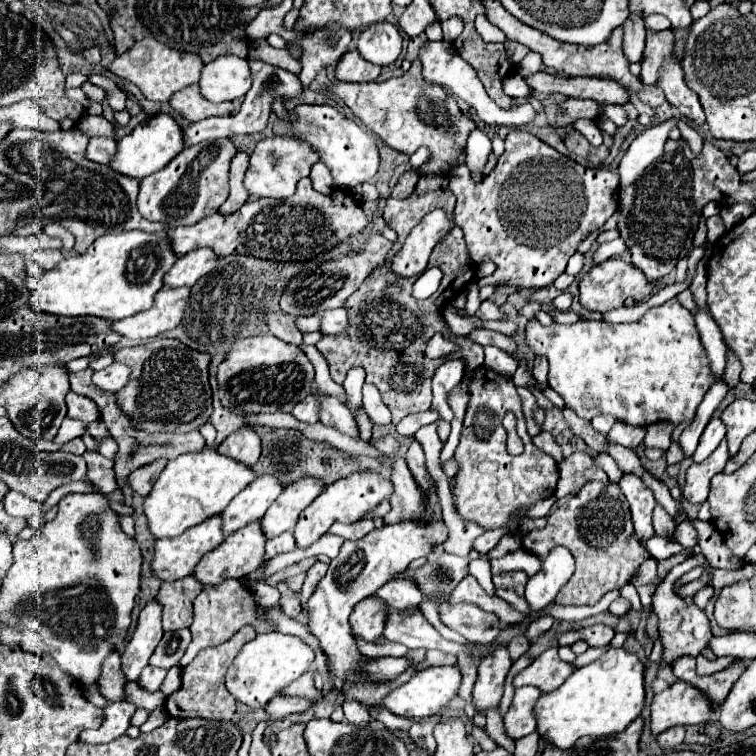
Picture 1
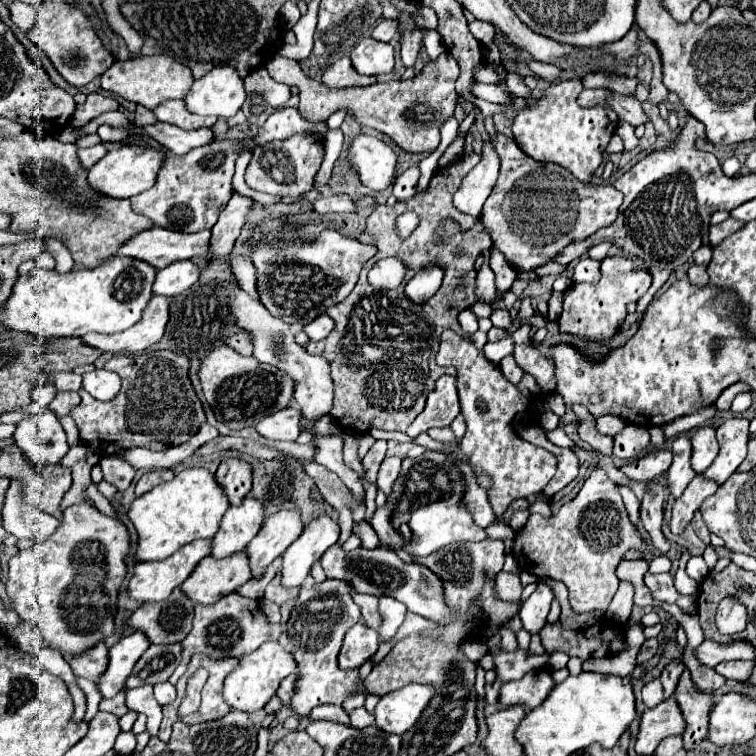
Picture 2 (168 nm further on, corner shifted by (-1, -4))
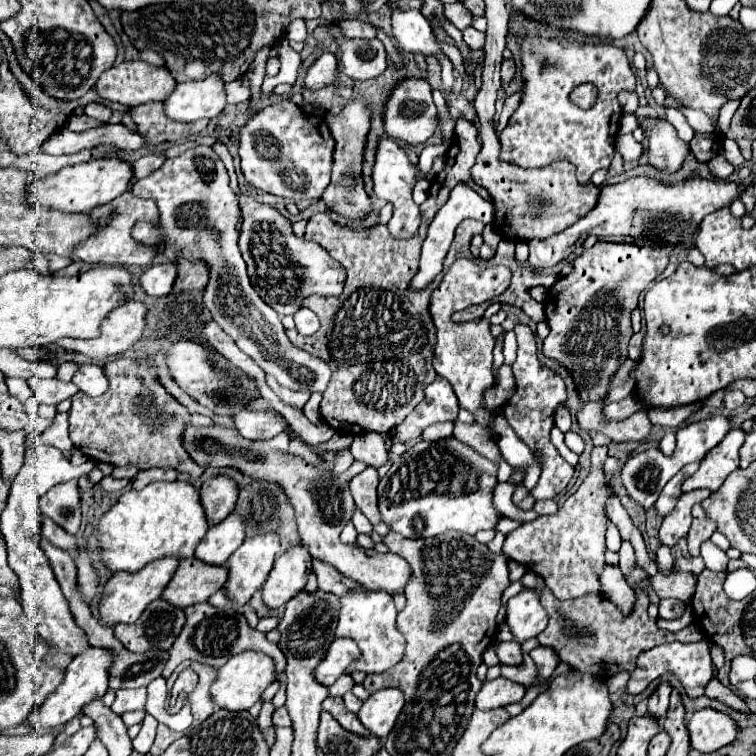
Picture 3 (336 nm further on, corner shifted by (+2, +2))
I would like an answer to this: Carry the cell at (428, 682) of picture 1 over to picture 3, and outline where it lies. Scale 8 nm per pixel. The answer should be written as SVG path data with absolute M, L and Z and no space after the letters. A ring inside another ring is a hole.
M386 688L374 692L358 712L360 722L378 738L386 738L394 728L406 700L400 688Z

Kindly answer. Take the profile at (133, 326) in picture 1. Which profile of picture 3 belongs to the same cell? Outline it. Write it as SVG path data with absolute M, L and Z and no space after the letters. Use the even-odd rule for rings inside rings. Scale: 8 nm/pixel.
M130 300L128 304L120 304L102 322L98 338L62 338L56 342L56 346L70 352L80 352L92 360L116 356L130 350L138 340L142 340L146 328L146 312L148 308L144 302Z

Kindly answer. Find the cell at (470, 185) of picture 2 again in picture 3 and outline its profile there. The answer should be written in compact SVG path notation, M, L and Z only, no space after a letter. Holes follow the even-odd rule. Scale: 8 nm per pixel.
M456 184L452 188L452 192L450 192L448 202L438 210L438 214L434 216L434 220L432 220L432 224L428 228L428 238L424 240L424 246L422 246L420 268L410 280L410 288L412 290L424 290L442 272L442 264L444 264L446 252L448 252L448 248L450 248L452 240L454 240L454 230L466 218L476 218L476 220L480 220L484 224L490 224L494 220L494 206L492 206L490 200L484 200L478 192L474 192L468 184Z

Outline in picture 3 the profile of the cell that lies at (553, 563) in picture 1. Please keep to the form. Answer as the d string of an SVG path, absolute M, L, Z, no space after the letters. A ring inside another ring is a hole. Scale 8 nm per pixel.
M524 588L520 594L510 598L506 612L506 624L518 642L538 636L548 624L548 616L538 600L538 592L532 588Z

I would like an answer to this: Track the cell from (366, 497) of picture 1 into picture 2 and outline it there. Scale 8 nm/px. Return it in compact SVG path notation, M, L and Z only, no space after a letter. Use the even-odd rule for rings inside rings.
M323 514L321 518L309 522L309 528L285 550L281 566L281 586L295 588L301 586L309 576L311 566L323 556L323 552L335 544L339 538L339 524L335 518Z

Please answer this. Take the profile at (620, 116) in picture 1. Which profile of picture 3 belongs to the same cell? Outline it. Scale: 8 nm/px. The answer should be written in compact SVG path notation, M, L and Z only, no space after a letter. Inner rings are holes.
M632 134L618 136L618 140L616 140L616 150L622 154L624 160L638 160L638 158L642 156L642 146L640 146L640 142L634 140Z

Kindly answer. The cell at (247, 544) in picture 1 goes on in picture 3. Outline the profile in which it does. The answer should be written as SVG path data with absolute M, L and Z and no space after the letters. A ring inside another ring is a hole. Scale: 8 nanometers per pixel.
M186 558L186 560L180 560L172 580L168 582L162 598L168 600L170 604L178 606L178 608L186 608L186 606L192 606L192 604L200 604L200 602L208 602L208 598L218 592L222 586L226 584L226 566L218 568L214 564L202 564L202 560L198 558Z

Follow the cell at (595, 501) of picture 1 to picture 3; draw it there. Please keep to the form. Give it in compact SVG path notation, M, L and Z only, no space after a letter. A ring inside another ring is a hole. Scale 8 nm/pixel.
M598 446L598 448L592 450L592 468L590 468L588 476L584 478L582 486L562 504L562 508L556 514L538 516L536 520L522 524L514 532L510 532L504 540L504 554L510 560L516 560L518 564L522 564L528 570L542 576L546 586L560 600L572 600L572 598L580 598L580 596L586 596L586 594L600 594L602 592L600 572L606 566L606 560L604 560L606 528L608 528L608 522L610 522L610 518L606 514L606 504L614 494L614 488L612 488L612 484L606 484L606 476L604 476L604 470L602 470L602 466L606 462L606 450L608 450L606 446Z

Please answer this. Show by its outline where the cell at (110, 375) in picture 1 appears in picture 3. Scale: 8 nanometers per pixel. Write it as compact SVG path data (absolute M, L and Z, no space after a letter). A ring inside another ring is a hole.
M84 364L80 366L80 370L74 374L72 382L82 390L86 392L88 396L102 396L108 388L108 380L106 380L106 374L104 374L104 368L98 366L98 364Z

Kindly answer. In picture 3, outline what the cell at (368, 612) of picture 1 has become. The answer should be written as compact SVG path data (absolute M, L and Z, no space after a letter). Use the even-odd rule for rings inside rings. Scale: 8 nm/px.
M350 638L334 640L326 652L326 658L316 668L314 676L324 686L332 686L352 664L352 660L358 660L358 644Z

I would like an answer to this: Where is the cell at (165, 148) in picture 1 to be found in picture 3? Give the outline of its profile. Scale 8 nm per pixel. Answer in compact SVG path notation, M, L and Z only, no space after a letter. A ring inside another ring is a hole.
M92 158L82 164L66 166L60 172L36 180L28 188L28 202L38 208L58 208L64 212L90 212L96 206L108 204L128 190L130 180L134 178L132 162L122 158Z

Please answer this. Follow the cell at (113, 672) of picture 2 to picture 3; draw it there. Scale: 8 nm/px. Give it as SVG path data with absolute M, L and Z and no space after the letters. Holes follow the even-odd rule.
M88 648L84 654L76 656L66 670L66 678L64 682L58 686L58 690L46 700L46 704L40 704L28 724L30 726L38 726L38 728L48 728L48 726L56 726L62 722L72 720L74 716L82 714L82 708L94 700L100 700L106 690L108 690L108 676L110 676L110 652L106 652L106 648Z

